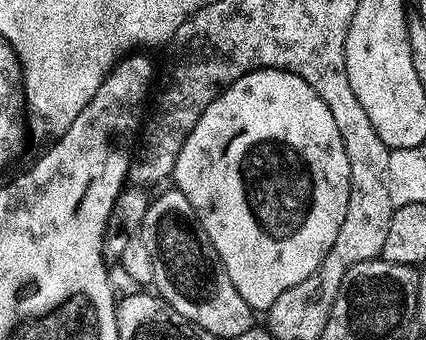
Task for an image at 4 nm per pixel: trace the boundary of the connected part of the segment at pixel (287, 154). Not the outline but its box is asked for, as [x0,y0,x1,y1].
[171,68,350,310]

